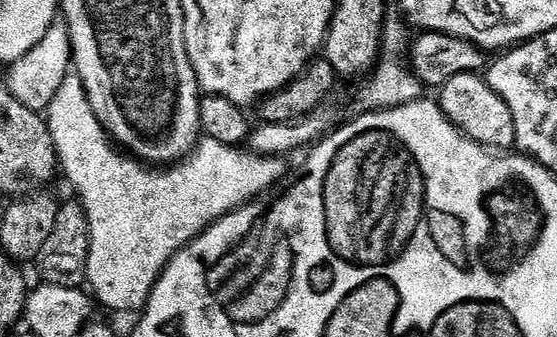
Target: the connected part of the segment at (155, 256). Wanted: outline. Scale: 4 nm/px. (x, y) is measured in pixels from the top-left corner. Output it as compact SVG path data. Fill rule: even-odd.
M74 72L68 73L62 80L47 108L46 121L54 140L59 169L76 189L75 197L88 217L89 258L86 277L92 285L91 293L95 301L99 305L101 302L108 310L143 311L166 264L187 242L225 214L259 199L256 197L263 190L270 189L284 174L283 157L258 154L240 146L218 144L218 140L206 137L201 137L183 158L167 168L145 164L109 138L98 116L90 108L82 80Z

